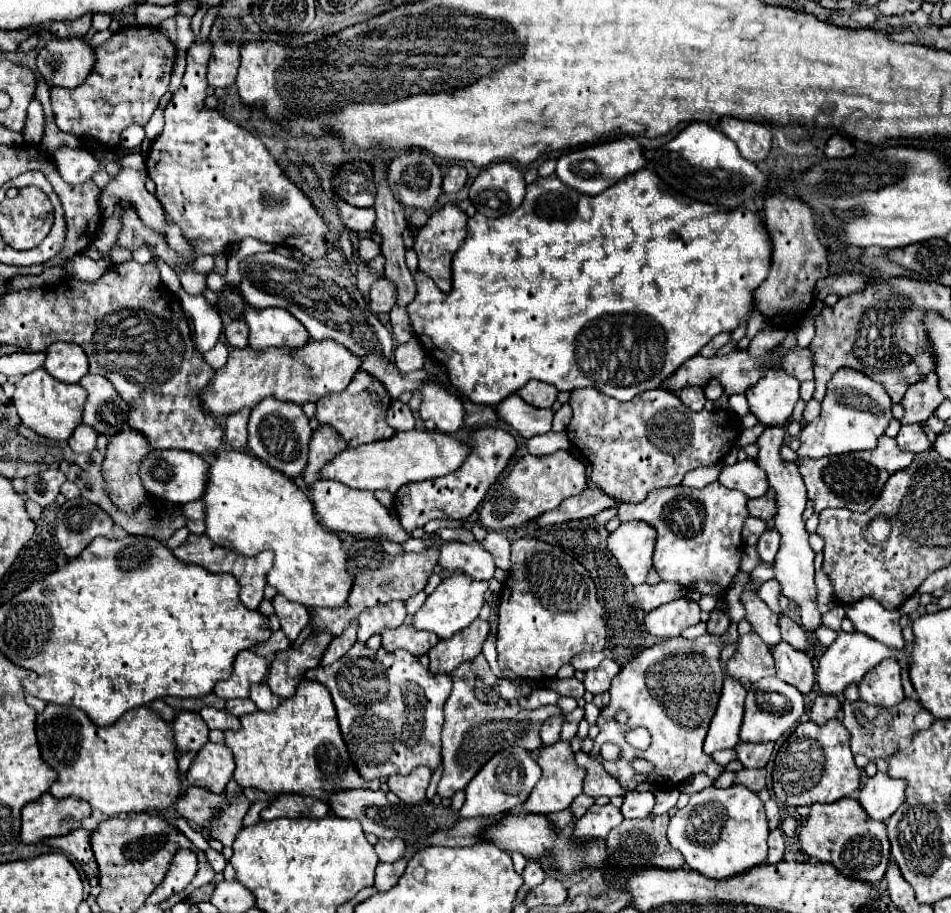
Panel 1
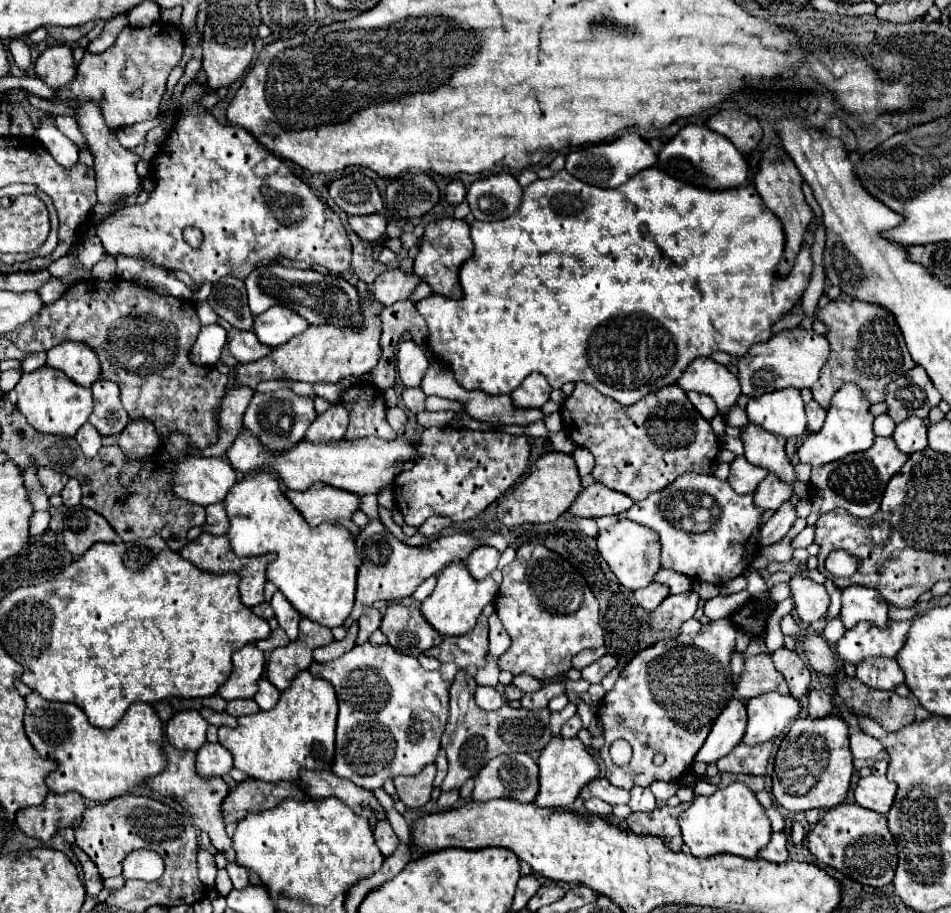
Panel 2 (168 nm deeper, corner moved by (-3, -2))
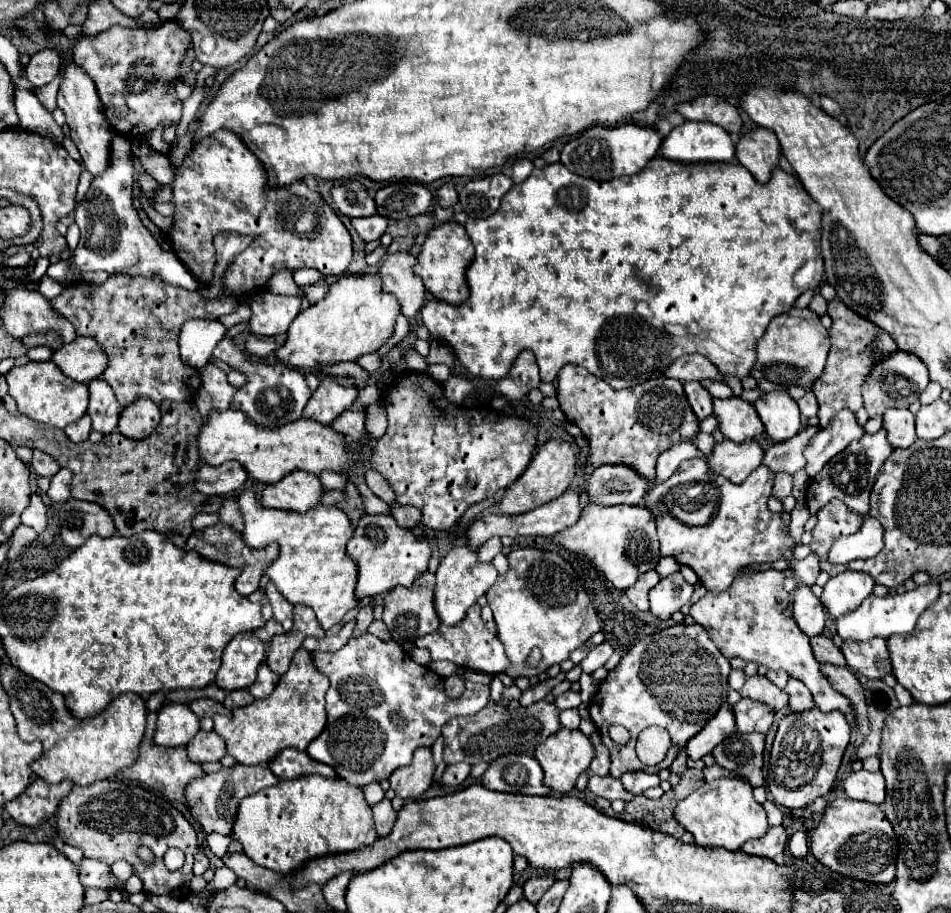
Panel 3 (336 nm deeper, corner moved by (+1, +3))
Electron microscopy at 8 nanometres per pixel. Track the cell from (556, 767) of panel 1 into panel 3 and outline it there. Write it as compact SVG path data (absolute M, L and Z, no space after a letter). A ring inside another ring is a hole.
M561 727L557 733L547 737L547 741L535 749L535 759L545 771L545 785L561 795L569 793L575 787L577 777L589 767L593 755L595 755L595 749L591 739L585 737L579 729L567 729L567 727Z

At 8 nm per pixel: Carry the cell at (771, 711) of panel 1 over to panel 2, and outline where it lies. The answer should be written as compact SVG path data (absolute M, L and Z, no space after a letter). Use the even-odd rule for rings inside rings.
M761 694L747 702L747 732L743 742L749 746L775 740L793 720L797 720L801 706L791 694Z

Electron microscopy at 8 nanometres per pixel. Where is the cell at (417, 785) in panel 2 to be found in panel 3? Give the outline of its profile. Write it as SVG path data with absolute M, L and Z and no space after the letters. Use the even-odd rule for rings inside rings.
M423 747L413 753L411 765L399 767L395 769L395 773L391 773L389 783L395 795L403 799L417 799L423 791L429 789L433 773L435 773L435 761L431 755L431 747Z

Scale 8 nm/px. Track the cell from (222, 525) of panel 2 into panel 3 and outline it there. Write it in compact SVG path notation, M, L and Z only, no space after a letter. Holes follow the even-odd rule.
M233 499L223 501L223 507L219 509L219 517L223 525L229 525L233 529L237 529L239 533L243 533L243 517L239 513L239 505Z

